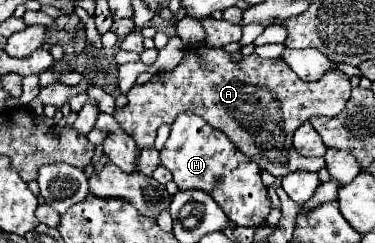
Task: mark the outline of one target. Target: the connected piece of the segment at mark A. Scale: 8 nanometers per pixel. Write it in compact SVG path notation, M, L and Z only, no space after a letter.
M214 18L198 22L206 32L204 42L198 48L186 48L182 62L172 72L154 74L142 86L134 84L128 92L128 104L116 108L112 114L116 122L134 138L138 148L146 148L154 144L158 126L172 124L178 114L194 112L210 126L222 130L260 170L274 176L286 176L296 170L318 172L324 166L324 158L300 156L292 146L292 134L298 128L298 120L310 120L318 114L332 118L342 112L352 90L348 76L334 70L322 80L304 82L294 76L294 70L282 58L264 60L258 54L250 54L234 62L232 54L224 50L224 44L242 38L240 26Z

